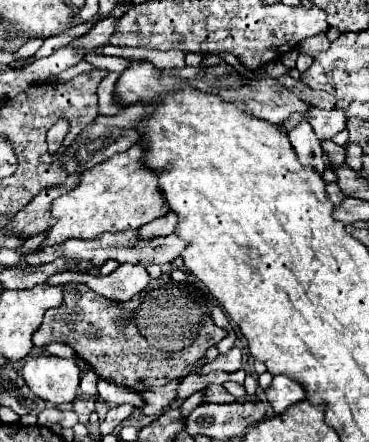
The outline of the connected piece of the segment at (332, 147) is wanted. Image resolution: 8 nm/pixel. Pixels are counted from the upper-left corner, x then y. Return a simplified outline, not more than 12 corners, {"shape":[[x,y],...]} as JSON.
{"shape":[[327,140],[321,142],[327,154],[327,168],[345,162],[343,146]]}

